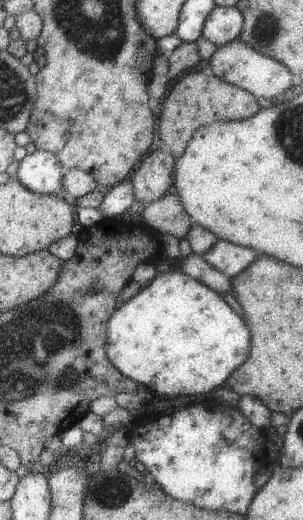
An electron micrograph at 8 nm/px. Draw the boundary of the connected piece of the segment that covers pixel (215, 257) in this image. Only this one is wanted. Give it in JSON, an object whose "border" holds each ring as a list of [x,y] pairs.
{"border":[[[219,239],[219,242],[207,254],[204,254],[204,257],[211,266],[234,278],[246,271],[258,255],[254,248]]]}

